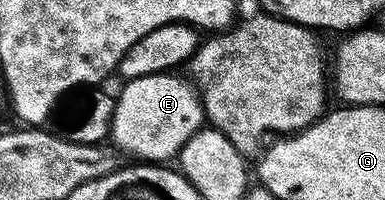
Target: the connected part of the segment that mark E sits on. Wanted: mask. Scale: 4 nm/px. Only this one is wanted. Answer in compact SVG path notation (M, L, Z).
M175 72L155 73L139 77L133 81L124 81L124 90L116 97L116 110L112 116L110 141L121 154L129 153L144 163L168 163L179 154L180 149L205 124L204 104L200 101L199 92L187 80L176 77Z

